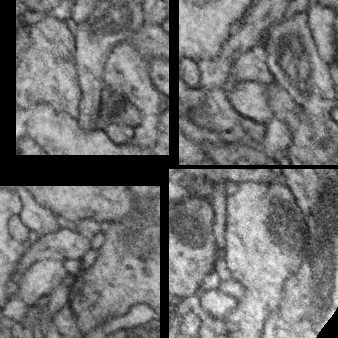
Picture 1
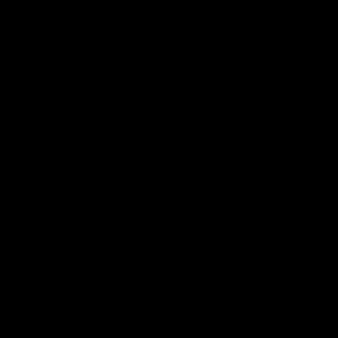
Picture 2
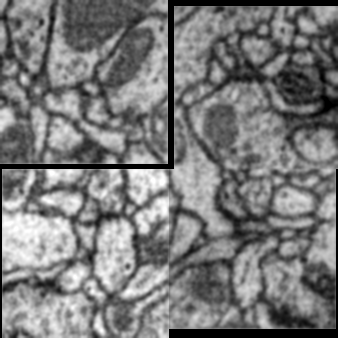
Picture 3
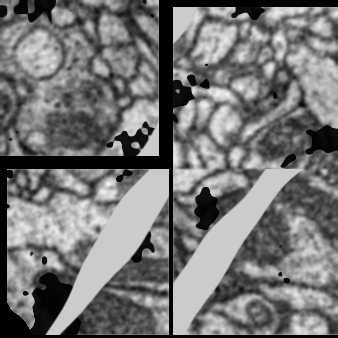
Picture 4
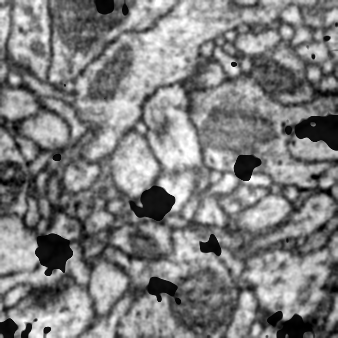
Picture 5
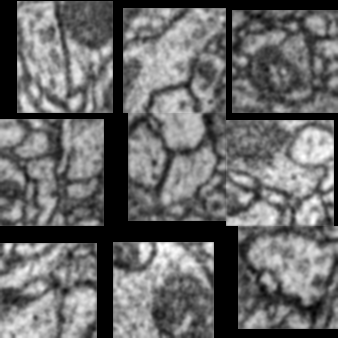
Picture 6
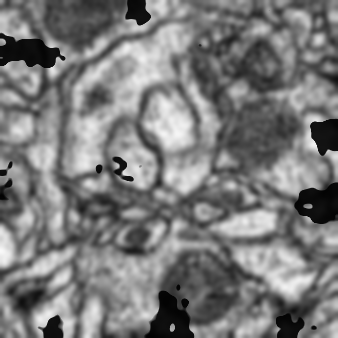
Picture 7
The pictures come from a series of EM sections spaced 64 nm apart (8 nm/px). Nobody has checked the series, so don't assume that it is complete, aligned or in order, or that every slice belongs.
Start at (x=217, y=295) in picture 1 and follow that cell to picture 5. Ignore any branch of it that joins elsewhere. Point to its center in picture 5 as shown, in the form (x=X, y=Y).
(x=253, y=45)

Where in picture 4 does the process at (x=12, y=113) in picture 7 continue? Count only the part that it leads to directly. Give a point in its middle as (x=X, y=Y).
(x=226, y=119)

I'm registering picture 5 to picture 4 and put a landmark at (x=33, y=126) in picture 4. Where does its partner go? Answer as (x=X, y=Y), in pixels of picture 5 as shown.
(x=243, y=98)

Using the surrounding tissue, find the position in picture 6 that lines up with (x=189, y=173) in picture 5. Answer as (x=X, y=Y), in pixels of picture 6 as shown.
(x=201, y=162)

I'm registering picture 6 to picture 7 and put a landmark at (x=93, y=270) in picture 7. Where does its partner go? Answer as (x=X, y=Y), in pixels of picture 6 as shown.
(x=73, y=282)

